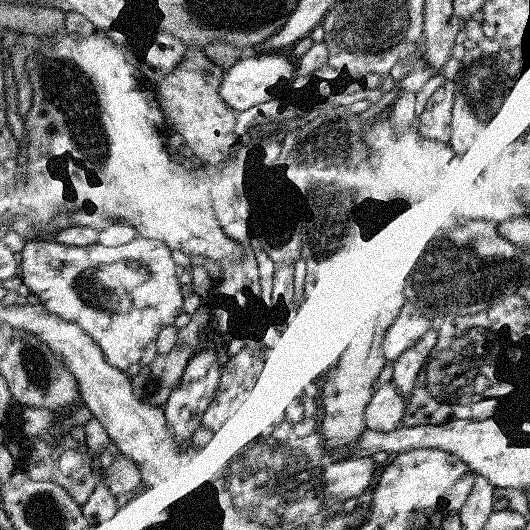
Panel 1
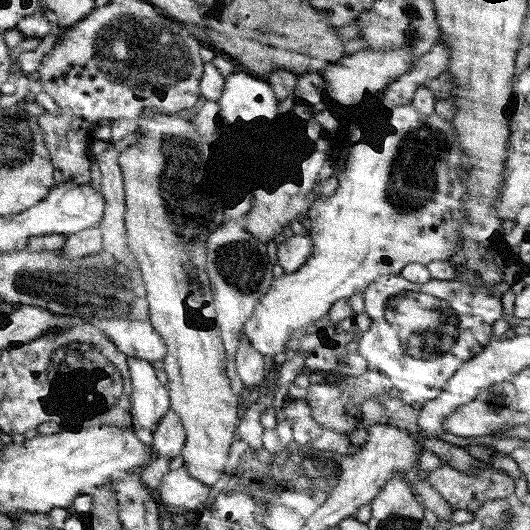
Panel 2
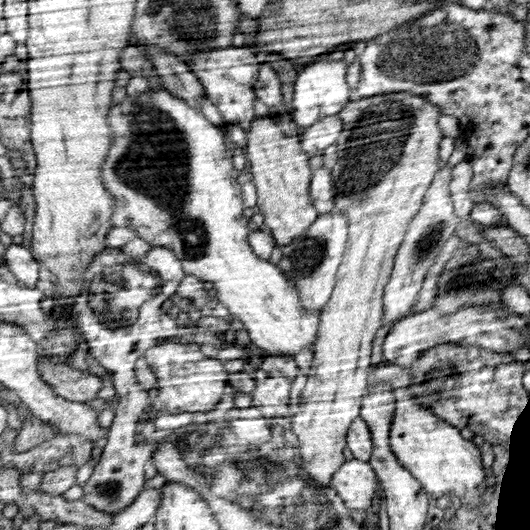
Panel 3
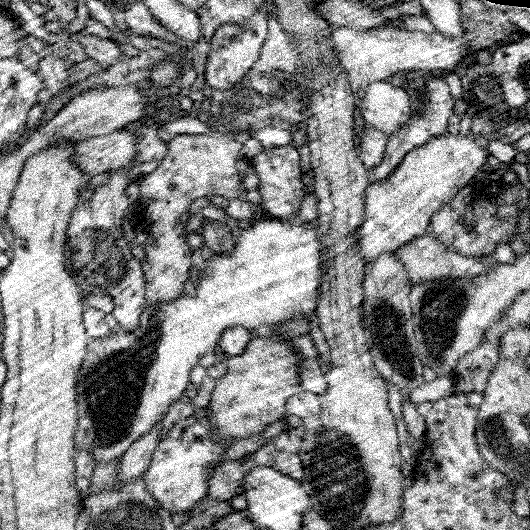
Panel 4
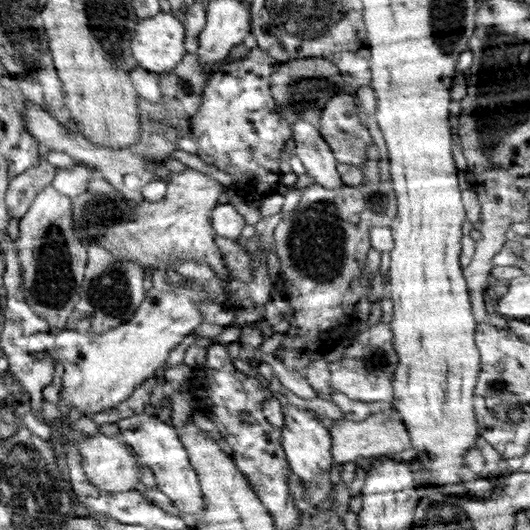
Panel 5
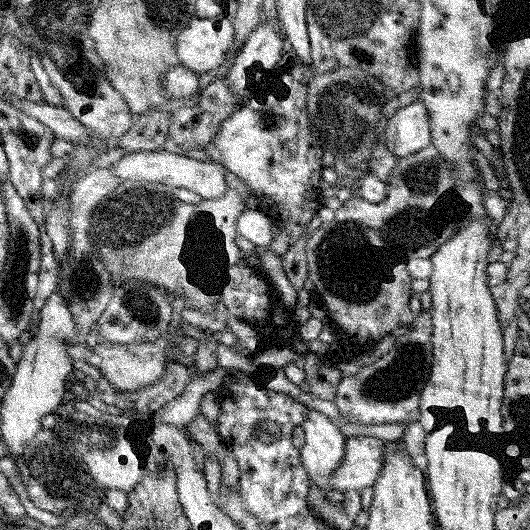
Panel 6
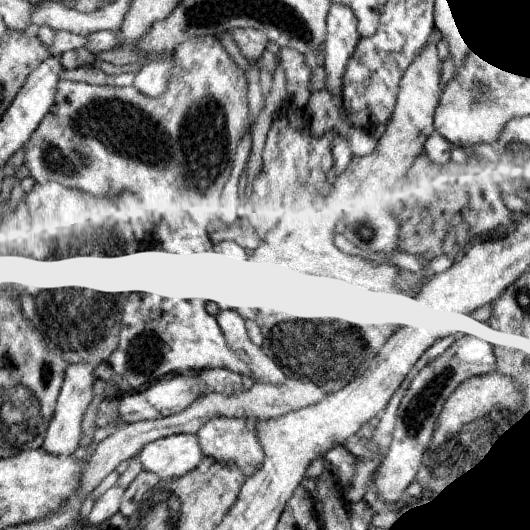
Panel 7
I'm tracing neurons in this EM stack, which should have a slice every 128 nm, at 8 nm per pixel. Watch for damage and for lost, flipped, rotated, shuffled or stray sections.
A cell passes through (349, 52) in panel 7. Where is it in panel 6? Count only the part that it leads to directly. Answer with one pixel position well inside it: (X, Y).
(324, 447)

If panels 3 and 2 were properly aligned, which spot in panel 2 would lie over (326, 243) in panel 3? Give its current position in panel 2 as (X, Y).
(218, 253)

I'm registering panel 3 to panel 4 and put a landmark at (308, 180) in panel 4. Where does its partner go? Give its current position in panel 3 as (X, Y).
(299, 402)

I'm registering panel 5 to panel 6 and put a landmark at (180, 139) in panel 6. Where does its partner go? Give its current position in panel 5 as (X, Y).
(135, 137)

